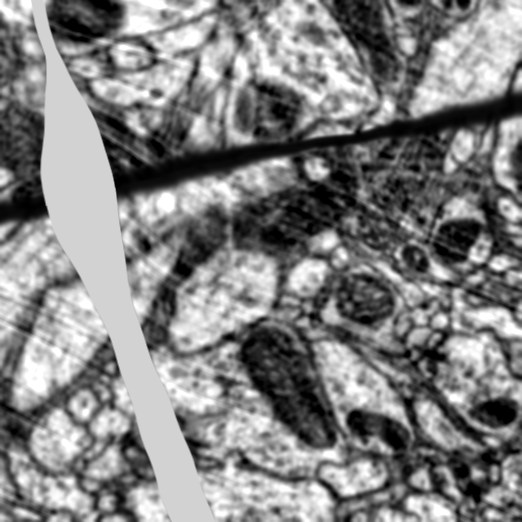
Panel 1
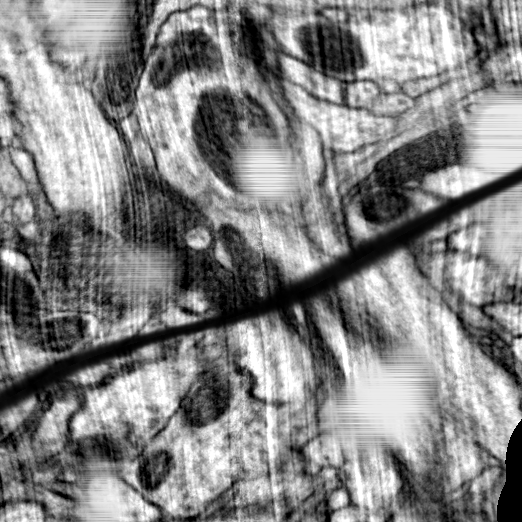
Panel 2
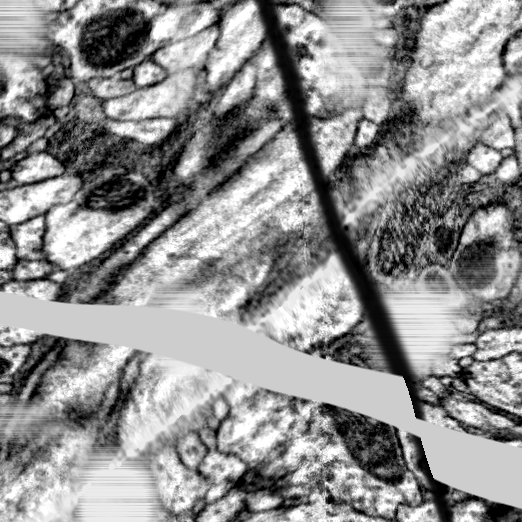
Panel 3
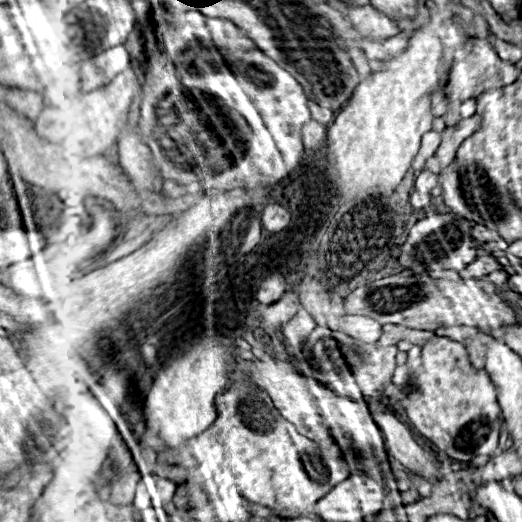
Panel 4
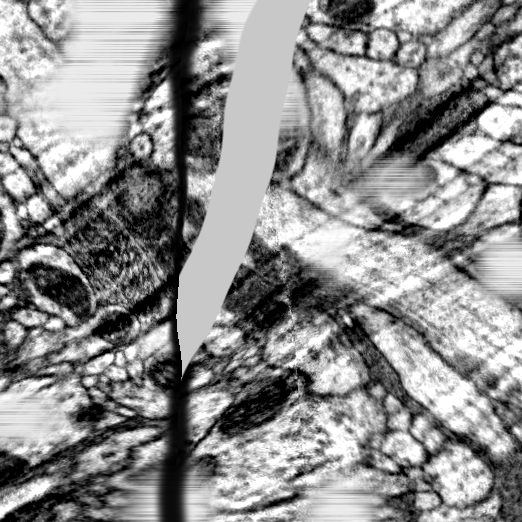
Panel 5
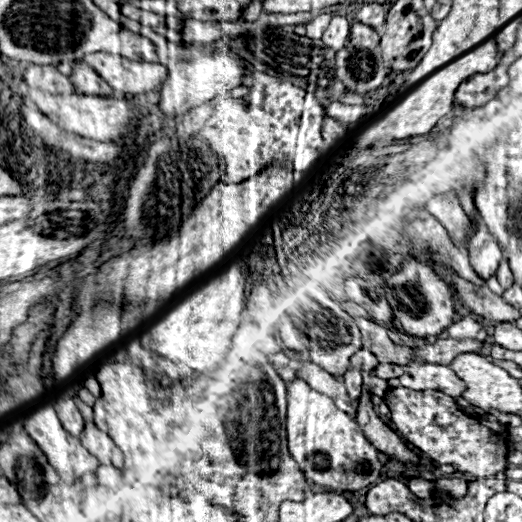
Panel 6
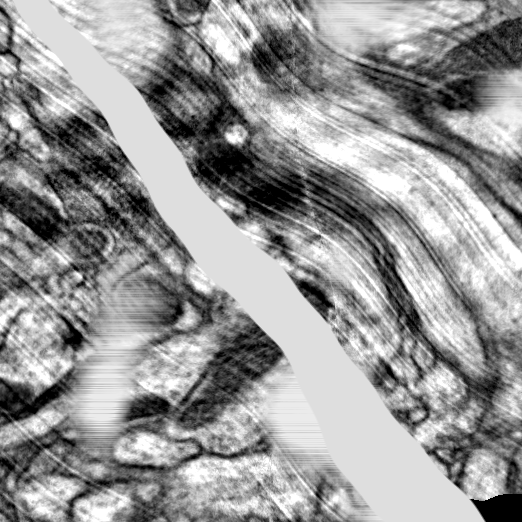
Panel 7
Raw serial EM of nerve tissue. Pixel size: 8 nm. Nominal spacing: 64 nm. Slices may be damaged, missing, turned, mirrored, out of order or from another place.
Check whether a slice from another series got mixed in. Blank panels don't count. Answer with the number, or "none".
none

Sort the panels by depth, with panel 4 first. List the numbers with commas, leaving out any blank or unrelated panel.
4, 2, 5, 7, 1, 3, 6

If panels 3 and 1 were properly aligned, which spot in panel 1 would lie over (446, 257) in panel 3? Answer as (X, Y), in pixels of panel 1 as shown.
(422, 238)

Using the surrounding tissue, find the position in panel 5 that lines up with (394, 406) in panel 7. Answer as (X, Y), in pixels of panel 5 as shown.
(395, 490)

